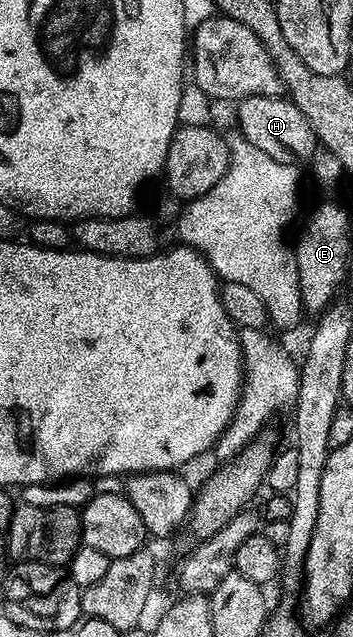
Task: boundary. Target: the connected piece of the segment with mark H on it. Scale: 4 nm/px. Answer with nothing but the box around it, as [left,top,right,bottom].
[236,95,319,165]

